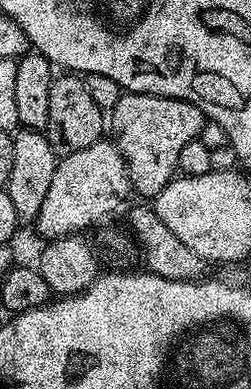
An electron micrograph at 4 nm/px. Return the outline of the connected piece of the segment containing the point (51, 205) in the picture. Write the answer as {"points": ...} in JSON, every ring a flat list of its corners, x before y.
{"points":[[102,137,94,145,86,145,86,149,78,149,57,162,34,226,44,241,80,233,85,230,83,227,92,227,111,211,118,210,127,195,130,195,130,184,122,153,115,142,108,140,107,143,107,138]]}

